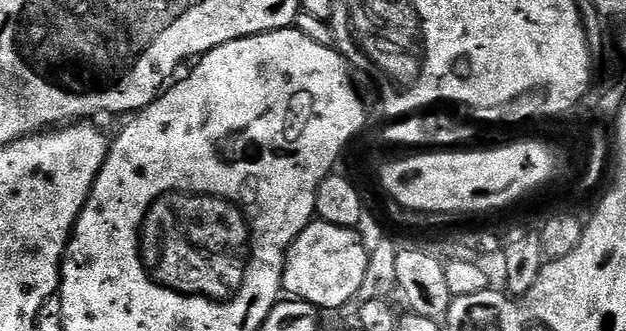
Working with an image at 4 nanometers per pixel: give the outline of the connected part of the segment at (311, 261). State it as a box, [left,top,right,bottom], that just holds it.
[283,220,370,312]

